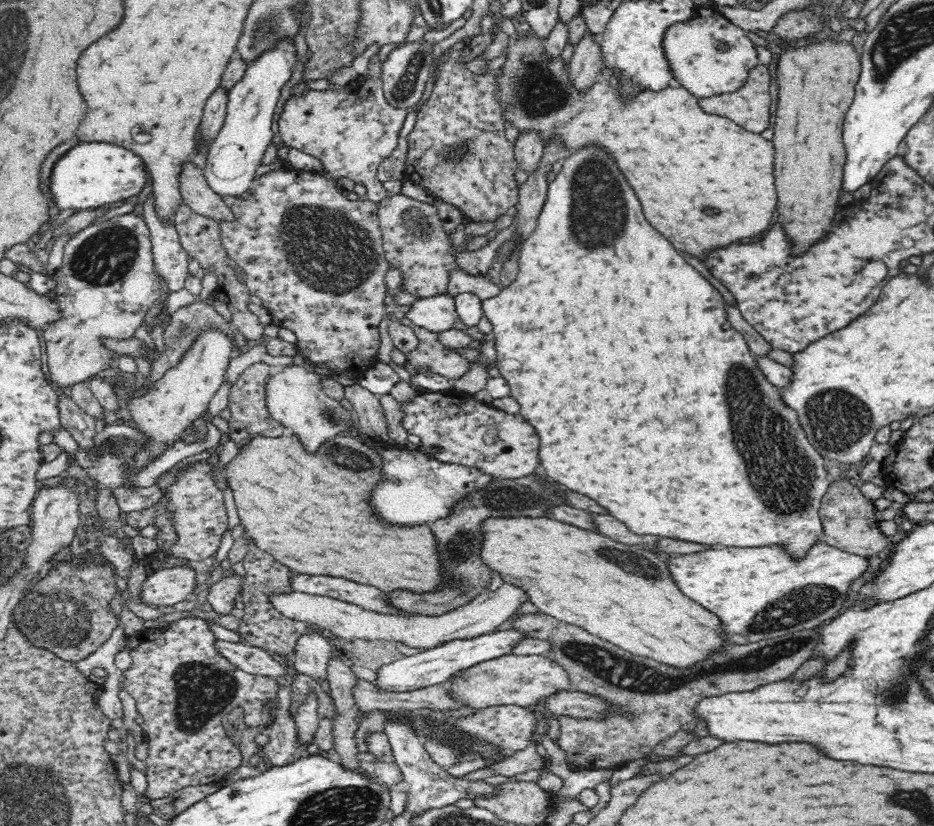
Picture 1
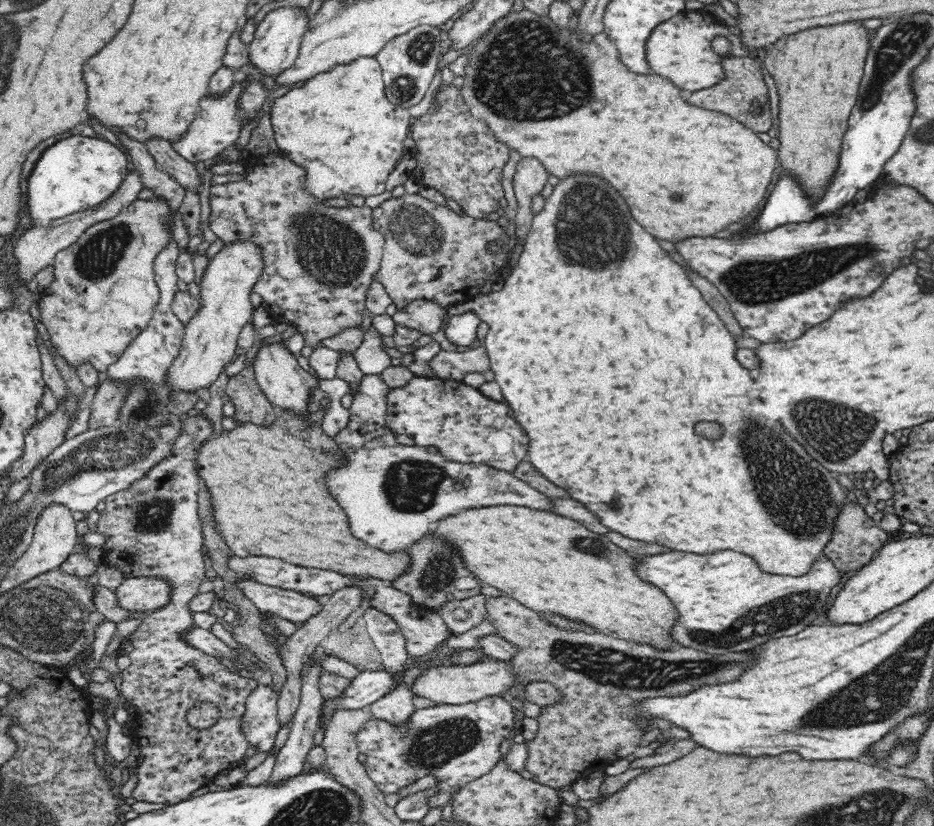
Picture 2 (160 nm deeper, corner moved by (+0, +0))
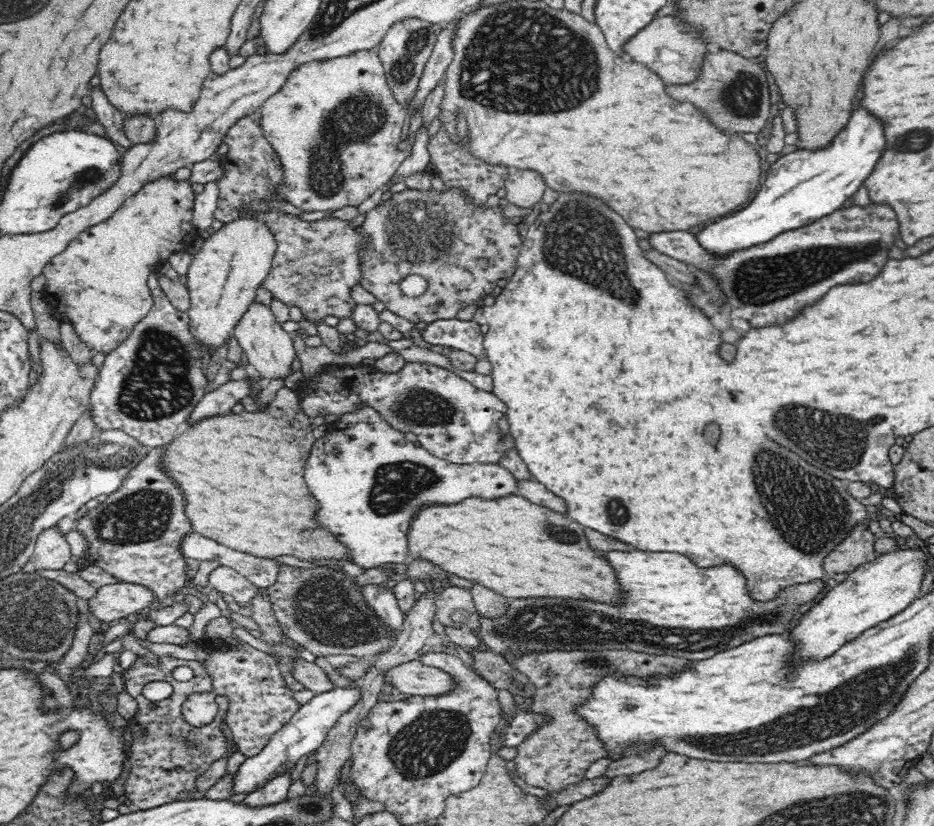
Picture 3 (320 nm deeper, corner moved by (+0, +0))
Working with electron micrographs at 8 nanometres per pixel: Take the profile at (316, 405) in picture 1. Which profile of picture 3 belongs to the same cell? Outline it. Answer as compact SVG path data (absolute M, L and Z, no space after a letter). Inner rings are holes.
M258 301L250 302L248 310L242 314L240 322L234 326L232 335L246 352L250 370L260 378L286 378L295 356L293 336L282 328L269 306Z

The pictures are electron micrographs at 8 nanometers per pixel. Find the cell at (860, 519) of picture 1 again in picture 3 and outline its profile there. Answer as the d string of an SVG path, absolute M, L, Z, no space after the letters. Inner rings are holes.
M866 525L855 526L854 530L826 556L823 562L826 578L832 578L840 584L860 565L874 561L877 558L873 550L874 538Z

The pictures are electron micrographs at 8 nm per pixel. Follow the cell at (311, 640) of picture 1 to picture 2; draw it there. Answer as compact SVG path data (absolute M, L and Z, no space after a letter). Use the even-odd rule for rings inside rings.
M306 663L302 669L301 675L303 683L301 686L301 700L299 707L295 712L290 734L284 746L280 749L273 771L267 780L268 785L281 785L288 779L302 774L301 772L304 770L304 762L306 761L309 750L312 748L312 740L314 740L314 734L316 732L318 712L320 712L320 706L322 706L325 700L320 695L320 691L318 691L318 678L320 678L320 672L322 672L322 670L321 666L310 666L308 663Z

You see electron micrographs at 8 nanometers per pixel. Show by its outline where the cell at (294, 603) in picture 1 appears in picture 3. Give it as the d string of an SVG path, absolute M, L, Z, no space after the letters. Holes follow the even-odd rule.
M223 565L209 573L208 586L211 589L231 594L238 602L244 604L248 604L250 598L258 592L258 587L250 583L246 577Z

